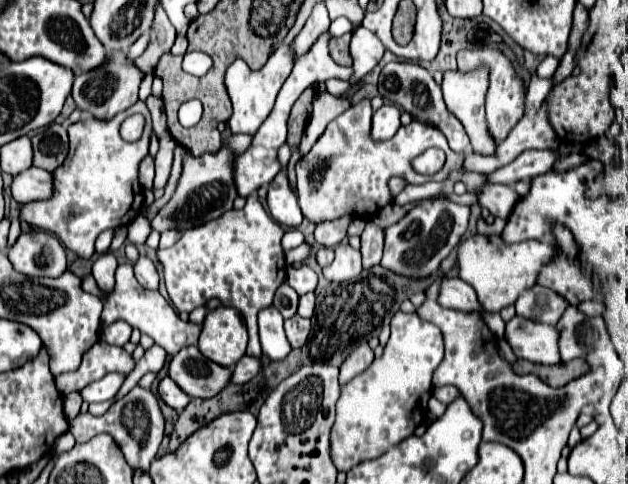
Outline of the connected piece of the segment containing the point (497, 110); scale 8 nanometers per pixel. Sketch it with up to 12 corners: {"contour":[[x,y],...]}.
{"contour":[[500,49],[458,53],[458,69],[492,67],[486,123],[502,143],[524,115],[526,83]]}

